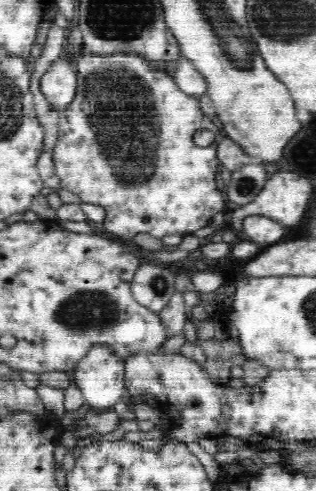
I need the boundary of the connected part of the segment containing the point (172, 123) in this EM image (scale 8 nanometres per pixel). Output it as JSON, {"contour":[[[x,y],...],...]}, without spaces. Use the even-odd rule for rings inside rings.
{"contour":[[[84,50],[80,59],[71,58],[70,60],[77,69],[77,92],[71,104],[66,106],[66,110],[59,112],[58,129],[60,129],[60,134],[57,136],[56,146],[52,150],[56,175],[60,177],[58,188],[64,188],[64,190],[78,194],[82,202],[97,204],[102,206],[106,212],[112,212],[112,214],[106,214],[103,226],[108,232],[118,236],[121,242],[123,240],[134,240],[136,234],[150,234],[150,236],[160,239],[170,234],[192,235],[192,232],[196,232],[198,228],[208,226],[212,216],[224,210],[222,192],[216,188],[216,170],[220,165],[217,159],[217,145],[222,142],[225,136],[212,123],[210,117],[202,113],[199,98],[182,92],[171,72],[153,69],[148,61],[137,57],[136,54],[115,53],[109,56],[101,56]]]}

